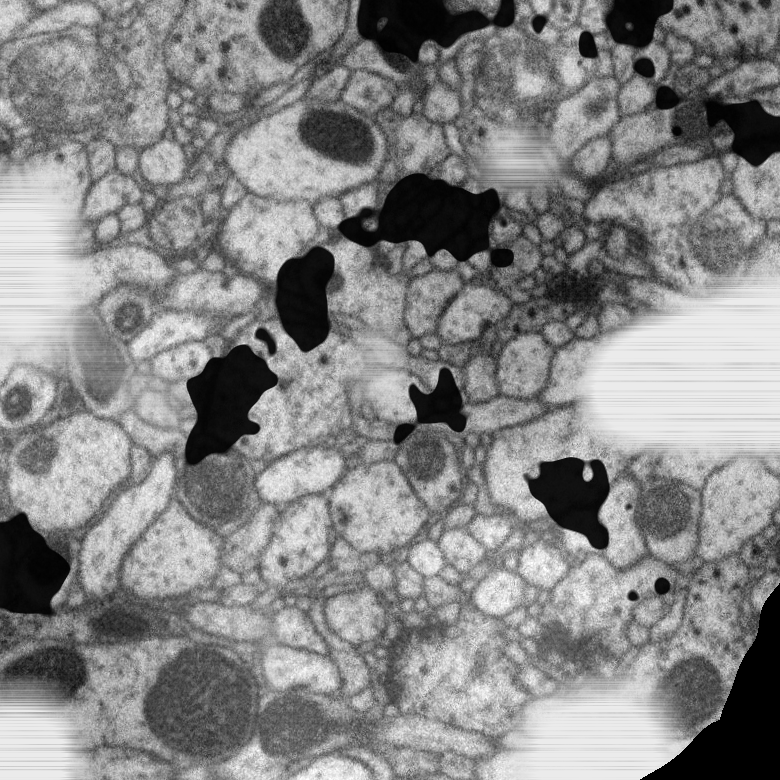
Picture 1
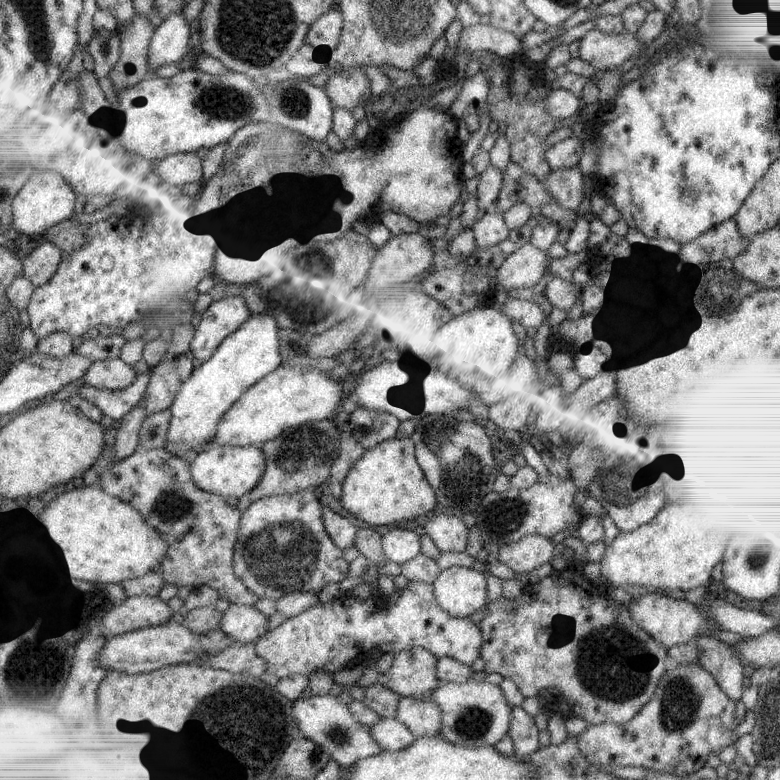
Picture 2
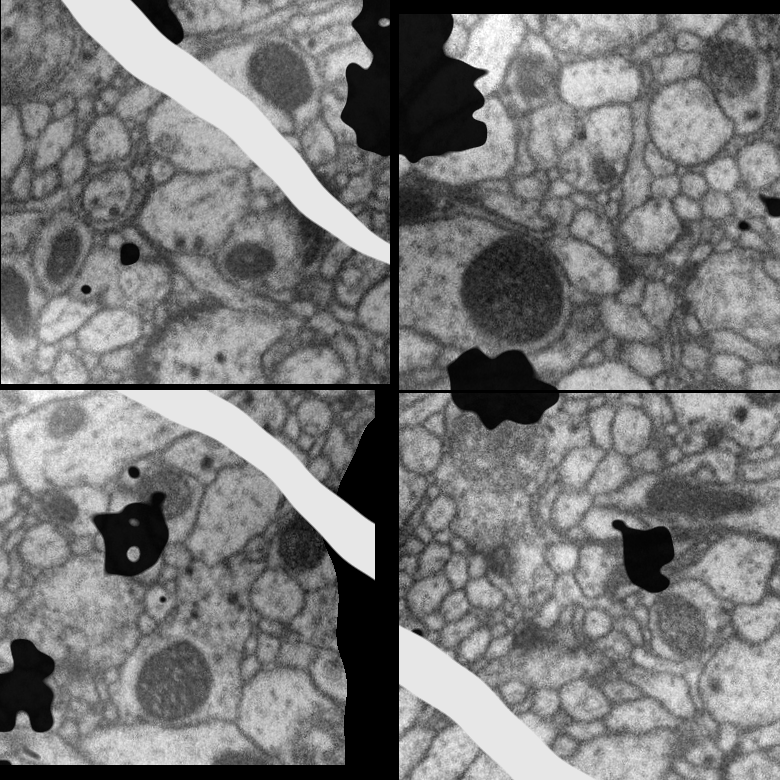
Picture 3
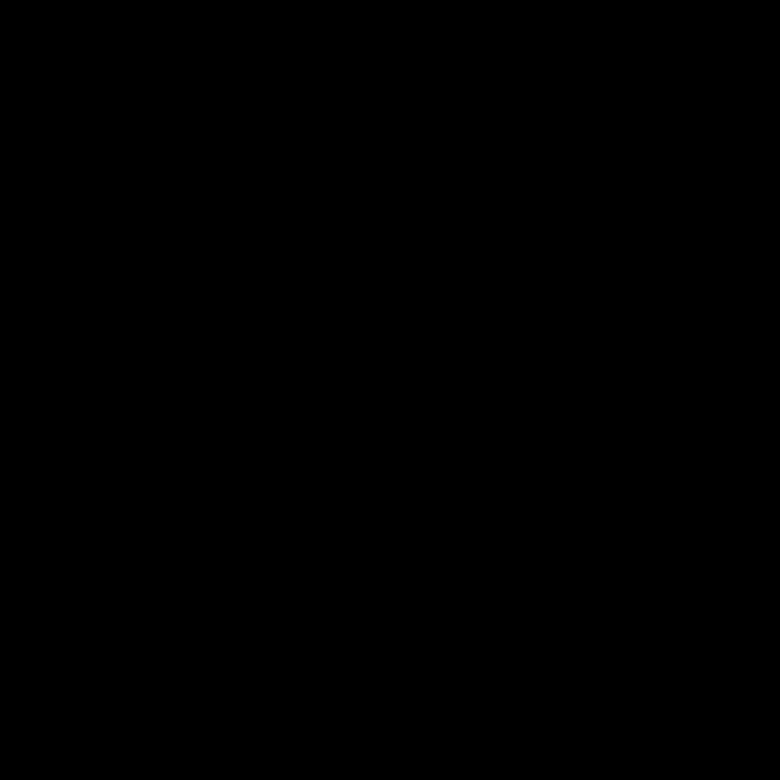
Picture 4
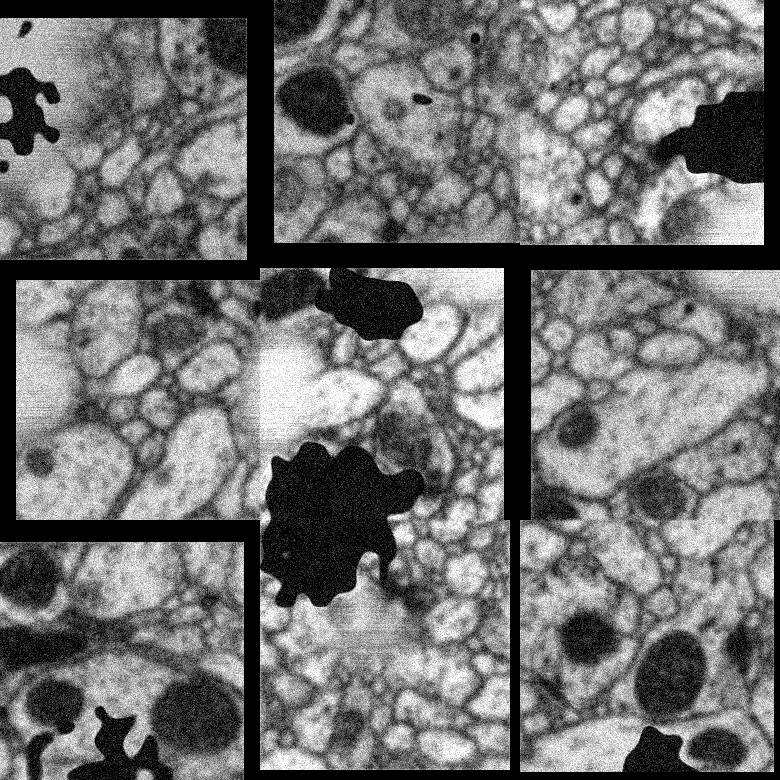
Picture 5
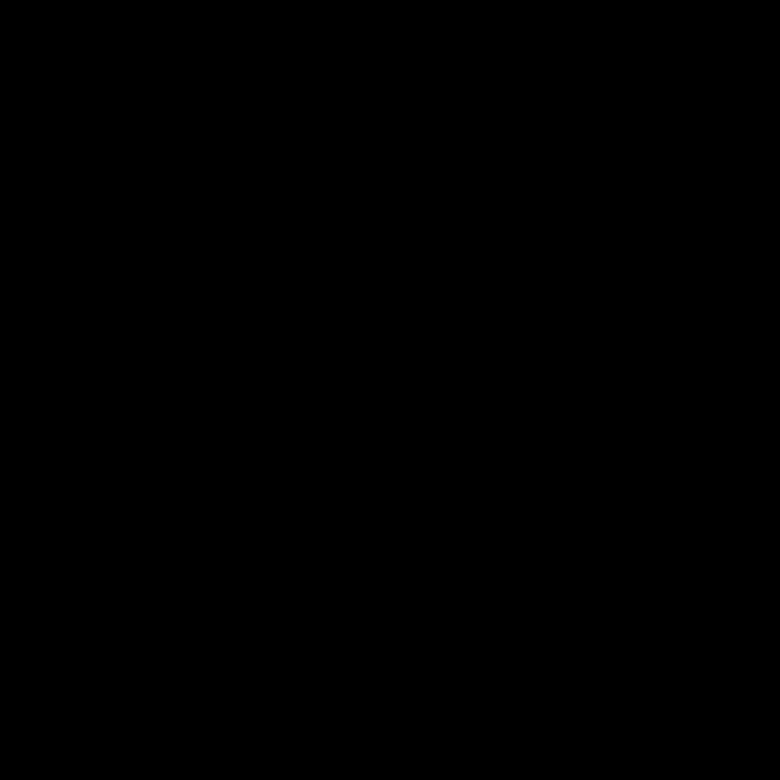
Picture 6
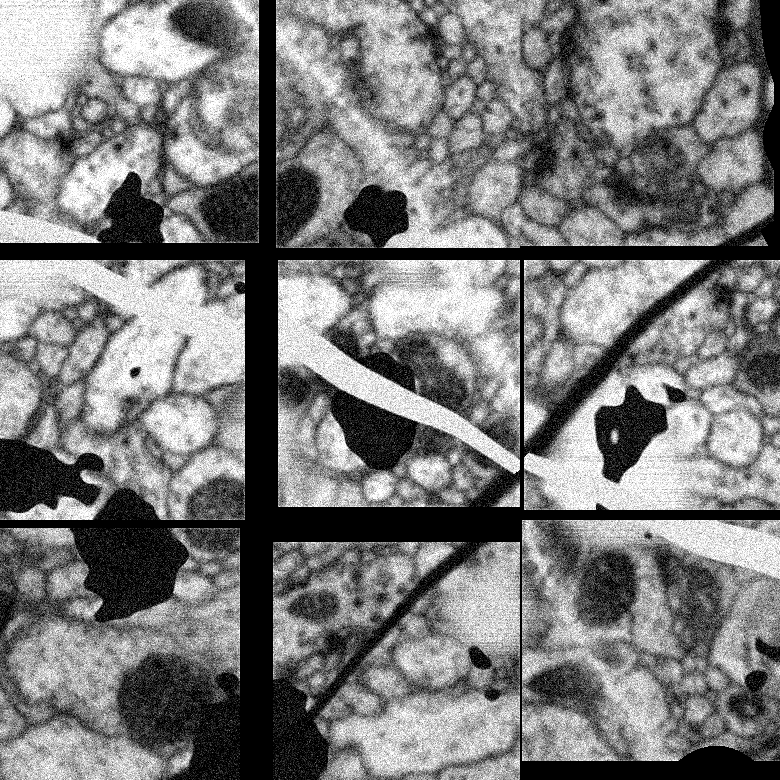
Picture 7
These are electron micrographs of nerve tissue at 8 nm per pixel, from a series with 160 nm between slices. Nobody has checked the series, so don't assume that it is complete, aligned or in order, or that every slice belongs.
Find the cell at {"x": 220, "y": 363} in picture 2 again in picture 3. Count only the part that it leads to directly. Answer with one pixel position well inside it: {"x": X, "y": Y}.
{"x": 494, "y": 44}

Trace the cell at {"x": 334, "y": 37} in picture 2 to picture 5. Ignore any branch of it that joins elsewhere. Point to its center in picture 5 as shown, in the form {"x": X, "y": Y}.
{"x": 352, "y": 56}

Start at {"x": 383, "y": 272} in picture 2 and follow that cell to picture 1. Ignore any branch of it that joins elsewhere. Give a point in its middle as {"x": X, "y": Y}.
{"x": 428, "y": 295}

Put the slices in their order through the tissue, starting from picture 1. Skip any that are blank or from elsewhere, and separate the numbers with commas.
1, 3, 5, 7, 2

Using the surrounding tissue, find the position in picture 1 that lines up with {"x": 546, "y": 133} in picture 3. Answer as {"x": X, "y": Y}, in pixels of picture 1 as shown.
{"x": 233, "y": 534}

